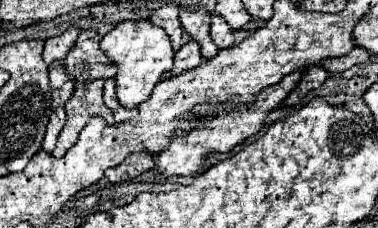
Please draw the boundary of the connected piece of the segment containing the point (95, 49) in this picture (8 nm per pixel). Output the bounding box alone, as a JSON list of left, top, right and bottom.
[63,31,117,83]

